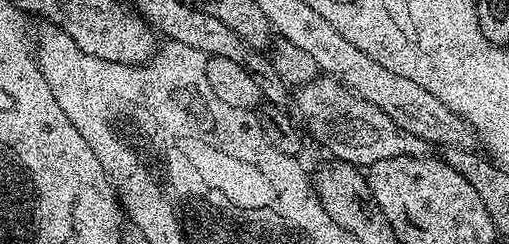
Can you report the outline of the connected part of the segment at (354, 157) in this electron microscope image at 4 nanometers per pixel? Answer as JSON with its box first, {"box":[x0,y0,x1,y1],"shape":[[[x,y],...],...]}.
{"box":[296,75,431,167],"shape":[[[324,75],[310,85],[302,85],[296,90],[304,101],[304,110],[309,119],[310,129],[322,141],[329,142],[328,152],[336,160],[346,161],[358,167],[368,167],[383,159],[396,157],[428,157],[431,145],[428,141],[419,139],[419,135],[411,135],[411,131],[403,131],[399,123],[383,115],[379,107],[367,103],[361,97],[356,97],[350,89]]]}

